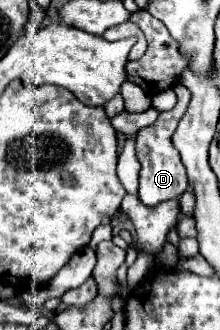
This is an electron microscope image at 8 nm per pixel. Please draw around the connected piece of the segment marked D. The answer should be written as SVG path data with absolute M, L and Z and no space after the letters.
M174 84L172 90L178 96L178 102L172 110L168 112L160 112L158 120L152 126L146 126L138 132L138 142L136 142L136 158L140 162L140 190L138 190L138 198L142 204L146 206L156 206L164 200L176 200L182 192L186 192L188 188L188 180L186 180L186 170L182 166L180 160L180 152L172 146L172 134L180 122L180 118L186 114L188 104L190 104L190 92L184 84Z

